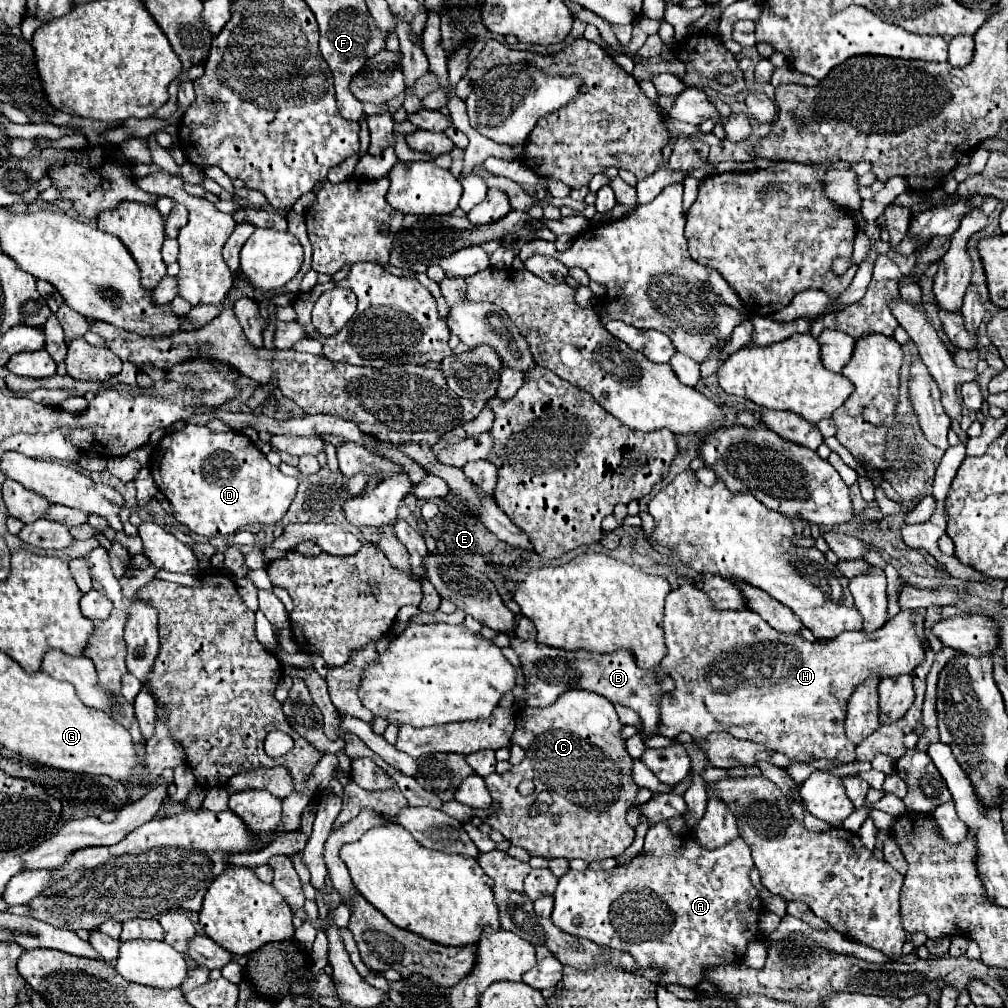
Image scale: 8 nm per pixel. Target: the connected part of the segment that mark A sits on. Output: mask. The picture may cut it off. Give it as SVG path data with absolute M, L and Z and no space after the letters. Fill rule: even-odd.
M659 821L647 831L643 851L627 865L617 865L609 871L569 869L559 879L559 885L553 893L555 907L551 913L551 921L565 933L571 933L575 937L585 937L595 941L597 945L605 945L605 947L621 949L623 953L629 953L631 957L635 957L639 967L659 969L661 987L667 987L671 983L697 987L705 979L705 969L735 963L735 959L739 963L749 943L765 941L767 947L771 947L777 941L791 937L793 933L803 933L811 937L817 945L833 953L853 955L857 959L867 959L871 963L889 963L889 957L877 949L865 947L863 943L857 943L857 941L849 941L835 929L815 931L813 927L793 917L787 917L787 925L779 925L771 933L761 931L759 919L763 915L763 901L761 901L761 891L751 883L751 877L749 877L751 871L753 871L751 849L741 837L735 837L733 841L729 841L729 845L723 845L717 849L705 849L699 841L695 841L691 833L675 835L671 833L667 821Z

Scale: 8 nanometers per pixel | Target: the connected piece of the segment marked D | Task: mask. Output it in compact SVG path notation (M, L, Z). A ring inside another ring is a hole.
M187 423L185 429L167 433L155 447L149 469L159 491L173 505L175 519L205 537L231 535L251 525L275 525L297 493L297 479L273 467L247 435L217 433L205 425Z

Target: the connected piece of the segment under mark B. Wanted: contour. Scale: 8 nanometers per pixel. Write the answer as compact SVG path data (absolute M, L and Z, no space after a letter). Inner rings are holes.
M511 639L513 651L519 655L521 669L527 681L525 689L525 703L535 707L549 707L553 705L559 695L571 691L571 689L583 689L593 691L597 695L607 697L611 703L619 703L625 707L631 707L641 717L641 735L653 737L657 735L659 725L659 699L661 699L661 683L657 679L657 671L663 671L659 665L657 669L641 669L637 665L637 659L631 655L631 651L619 649L609 655L601 655L597 651L565 651L549 645L541 645L537 641L521 641Z

